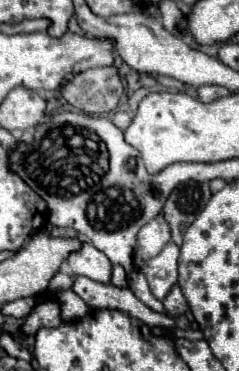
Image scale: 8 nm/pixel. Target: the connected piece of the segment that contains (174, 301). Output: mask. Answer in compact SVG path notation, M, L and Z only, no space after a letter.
M174 286L172 290L170 290L170 294L164 298L164 308L166 308L166 312L172 316L172 318L176 318L176 316L182 316L184 312L186 312L186 300L184 300L184 296L182 296L182 292L180 292L180 286Z

